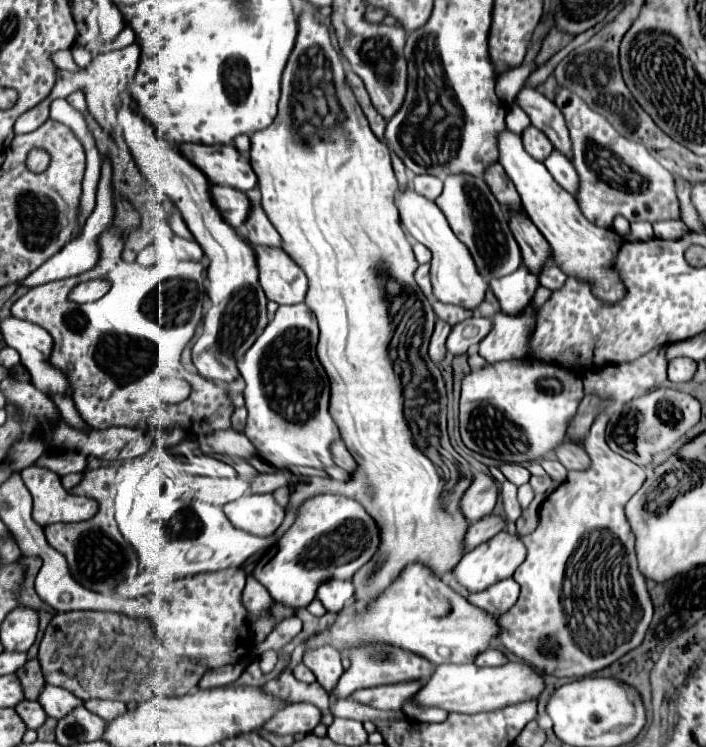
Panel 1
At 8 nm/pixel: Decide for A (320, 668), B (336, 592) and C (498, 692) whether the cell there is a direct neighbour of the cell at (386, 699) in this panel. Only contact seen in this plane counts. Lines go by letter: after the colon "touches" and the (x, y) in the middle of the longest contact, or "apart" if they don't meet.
A: apart
B: apart
C: touches (420, 689)

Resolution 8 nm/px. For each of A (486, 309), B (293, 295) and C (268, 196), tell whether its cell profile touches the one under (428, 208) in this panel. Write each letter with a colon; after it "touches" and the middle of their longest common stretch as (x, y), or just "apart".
A: touches (482, 299)
B: apart
C: touches (399, 216)

